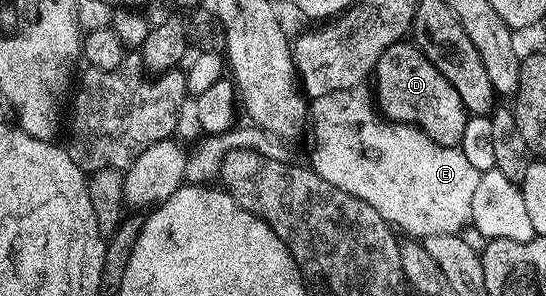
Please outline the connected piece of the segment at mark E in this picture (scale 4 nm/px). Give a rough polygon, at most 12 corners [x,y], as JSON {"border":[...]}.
{"border":[[366,88],[311,101],[314,170],[411,237],[463,232],[463,147]]}

